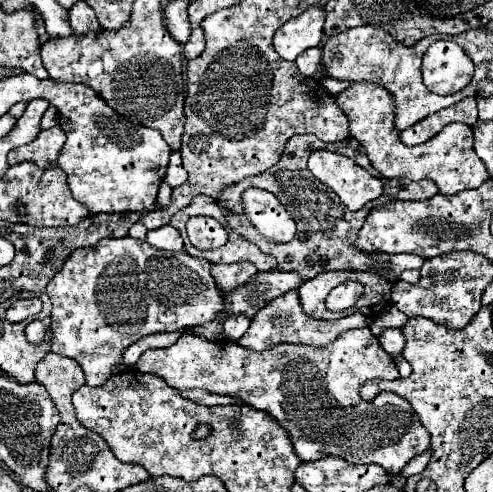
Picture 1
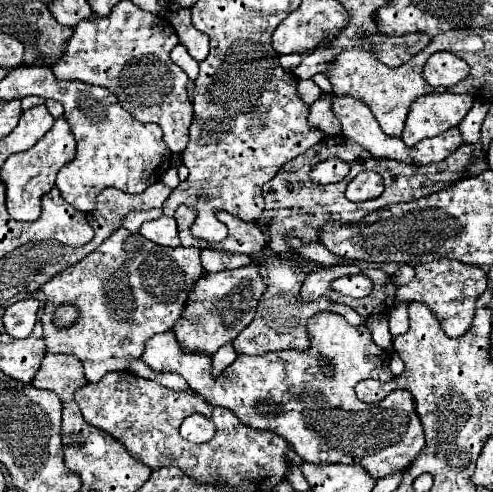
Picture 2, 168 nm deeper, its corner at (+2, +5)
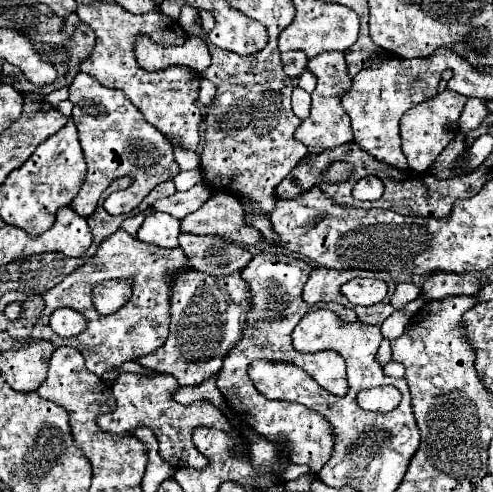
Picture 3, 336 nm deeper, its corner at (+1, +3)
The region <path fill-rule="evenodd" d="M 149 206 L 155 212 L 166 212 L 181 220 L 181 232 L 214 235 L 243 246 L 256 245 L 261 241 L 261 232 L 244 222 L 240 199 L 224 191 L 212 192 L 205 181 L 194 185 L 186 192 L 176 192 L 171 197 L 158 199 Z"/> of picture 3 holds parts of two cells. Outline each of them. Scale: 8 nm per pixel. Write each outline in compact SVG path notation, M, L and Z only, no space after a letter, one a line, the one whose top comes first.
M202 181L186 192L176 192L171 197L154 201L149 206L155 212L166 212L176 217L176 219L182 220L190 213L200 209L212 193L211 189L208 188L208 184Z
M224 191L213 192L200 209L181 220L181 232L214 235L243 246L261 241L260 231L246 225L240 199Z

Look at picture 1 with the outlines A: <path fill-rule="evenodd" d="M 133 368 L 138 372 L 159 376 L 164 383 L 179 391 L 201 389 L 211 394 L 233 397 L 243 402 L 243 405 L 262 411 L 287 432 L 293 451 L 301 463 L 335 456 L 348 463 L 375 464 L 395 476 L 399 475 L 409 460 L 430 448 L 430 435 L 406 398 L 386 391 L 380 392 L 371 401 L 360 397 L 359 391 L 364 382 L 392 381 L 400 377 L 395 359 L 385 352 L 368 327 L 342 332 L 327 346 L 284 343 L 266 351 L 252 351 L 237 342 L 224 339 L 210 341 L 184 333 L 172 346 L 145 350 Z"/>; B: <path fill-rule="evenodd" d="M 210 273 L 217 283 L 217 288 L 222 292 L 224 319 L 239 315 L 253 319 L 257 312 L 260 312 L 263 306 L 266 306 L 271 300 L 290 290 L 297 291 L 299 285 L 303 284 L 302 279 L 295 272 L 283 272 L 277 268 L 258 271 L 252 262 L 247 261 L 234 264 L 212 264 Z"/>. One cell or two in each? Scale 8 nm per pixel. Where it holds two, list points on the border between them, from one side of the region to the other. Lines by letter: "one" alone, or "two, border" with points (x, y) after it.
A: one
B: two, border (257, 270), (248, 280), (234, 290), (222, 293)

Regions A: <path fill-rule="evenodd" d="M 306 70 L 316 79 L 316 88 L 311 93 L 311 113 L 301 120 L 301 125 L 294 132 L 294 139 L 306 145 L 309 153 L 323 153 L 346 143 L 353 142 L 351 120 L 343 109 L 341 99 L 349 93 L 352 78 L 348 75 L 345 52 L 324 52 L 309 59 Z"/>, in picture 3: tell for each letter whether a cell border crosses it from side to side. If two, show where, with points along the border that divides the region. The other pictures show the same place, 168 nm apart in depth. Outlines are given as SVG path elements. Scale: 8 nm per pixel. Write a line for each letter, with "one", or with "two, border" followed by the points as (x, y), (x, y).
A: one

